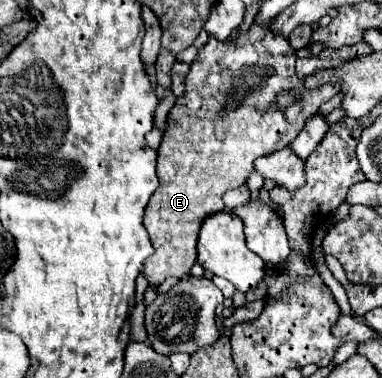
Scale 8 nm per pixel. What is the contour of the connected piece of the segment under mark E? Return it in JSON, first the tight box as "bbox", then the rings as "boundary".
{"bbox":[144,22,338,284],"boundary":[[[268,22],[252,24],[248,32],[238,28],[236,40],[220,42],[210,36],[206,46],[200,48],[198,58],[190,66],[190,72],[186,76],[188,92],[176,100],[174,108],[168,114],[164,138],[158,148],[156,174],[160,186],[150,196],[144,214],[144,226],[148,230],[152,246],[156,248],[156,252],[144,262],[144,274],[150,284],[160,284],[168,276],[182,278],[190,272],[192,264],[196,262],[196,240],[200,226],[210,214],[224,210],[224,192],[238,188],[246,182],[248,174],[254,170],[256,158],[294,142],[298,132],[304,128],[306,118],[316,114],[324,102],[338,94],[336,86],[318,86],[316,90],[300,94],[300,98],[296,98],[296,102],[292,102],[290,106],[280,106],[280,94],[304,90],[300,78],[294,72],[294,62],[296,50],[290,46],[288,38],[274,34]]]}

